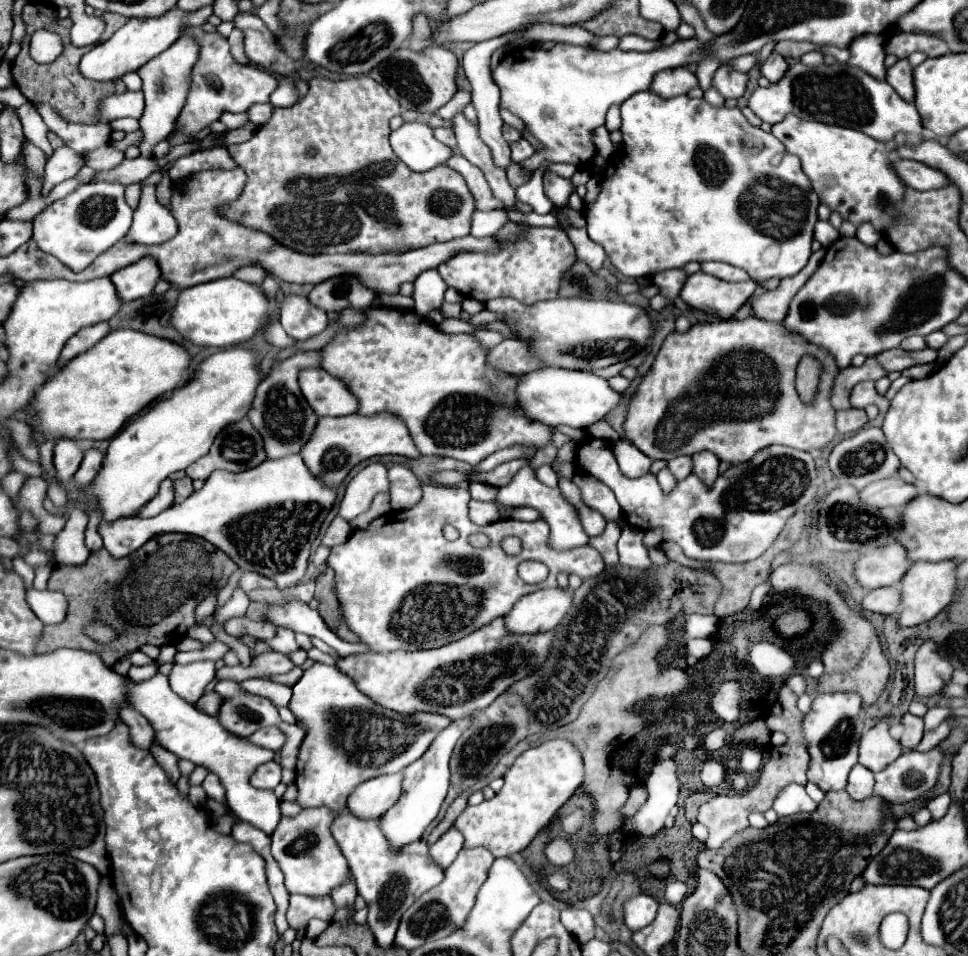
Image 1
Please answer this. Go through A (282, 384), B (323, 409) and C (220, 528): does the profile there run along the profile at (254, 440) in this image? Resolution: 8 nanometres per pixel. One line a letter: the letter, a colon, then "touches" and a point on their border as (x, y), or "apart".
A: touches (259, 433)
B: apart
C: touches (236, 471)

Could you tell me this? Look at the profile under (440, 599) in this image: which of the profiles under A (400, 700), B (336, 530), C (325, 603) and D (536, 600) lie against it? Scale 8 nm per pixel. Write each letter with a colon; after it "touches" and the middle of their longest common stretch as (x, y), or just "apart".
A: touches (436, 647)
B: touches (342, 542)
C: touches (339, 606)
D: touches (526, 595)

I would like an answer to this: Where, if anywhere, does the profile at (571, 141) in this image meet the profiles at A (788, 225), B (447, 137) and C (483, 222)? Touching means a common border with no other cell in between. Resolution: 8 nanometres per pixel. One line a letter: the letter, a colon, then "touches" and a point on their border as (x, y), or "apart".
A: touches (632, 95)
B: apart
C: apart

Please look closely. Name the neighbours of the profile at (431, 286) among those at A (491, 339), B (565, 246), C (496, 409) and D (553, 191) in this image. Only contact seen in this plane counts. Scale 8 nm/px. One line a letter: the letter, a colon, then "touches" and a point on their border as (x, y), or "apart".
A: apart
B: touches (441, 278)
C: touches (417, 313)
D: apart

